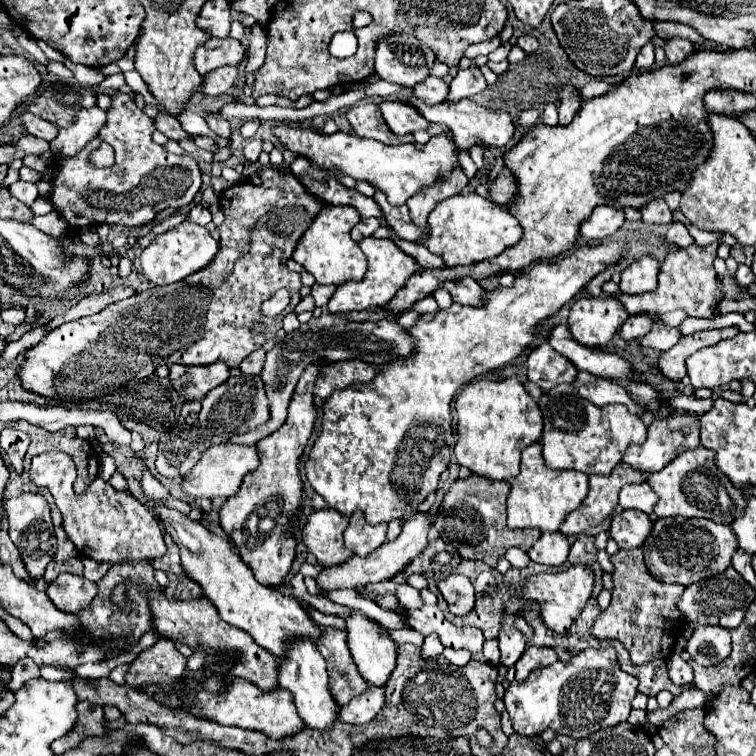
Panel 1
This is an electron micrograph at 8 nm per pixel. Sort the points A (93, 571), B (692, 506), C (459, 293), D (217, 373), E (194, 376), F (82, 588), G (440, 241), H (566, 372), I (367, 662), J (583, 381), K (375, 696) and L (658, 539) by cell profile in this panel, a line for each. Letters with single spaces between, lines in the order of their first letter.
A
B
C
D E
F
G
H
I
J
K
L

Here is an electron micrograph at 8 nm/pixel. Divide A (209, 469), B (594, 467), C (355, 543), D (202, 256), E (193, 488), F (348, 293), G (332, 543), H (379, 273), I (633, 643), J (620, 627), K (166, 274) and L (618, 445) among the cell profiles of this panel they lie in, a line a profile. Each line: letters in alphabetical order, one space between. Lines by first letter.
A E
B L
C
D K
F H
G
I J

